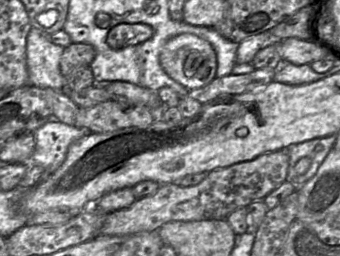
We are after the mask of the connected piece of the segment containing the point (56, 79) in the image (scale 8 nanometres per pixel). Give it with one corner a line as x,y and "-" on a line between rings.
31,27
26,39
26,62
29,83
39,88
66,89
60,70
64,47
49,41
45,33

